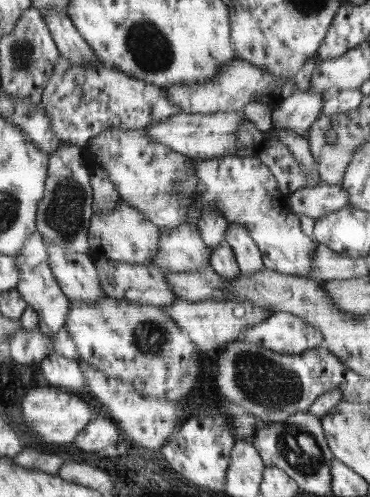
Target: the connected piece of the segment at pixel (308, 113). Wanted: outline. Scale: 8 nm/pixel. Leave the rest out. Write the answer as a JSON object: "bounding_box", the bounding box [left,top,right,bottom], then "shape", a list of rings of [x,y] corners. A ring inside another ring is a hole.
{"bounding_box":[272,91,327,137],"shape":[[[305,91],[297,92],[284,99],[280,106],[272,111],[274,129],[306,137],[323,113],[323,102],[326,98],[327,95]]]}

